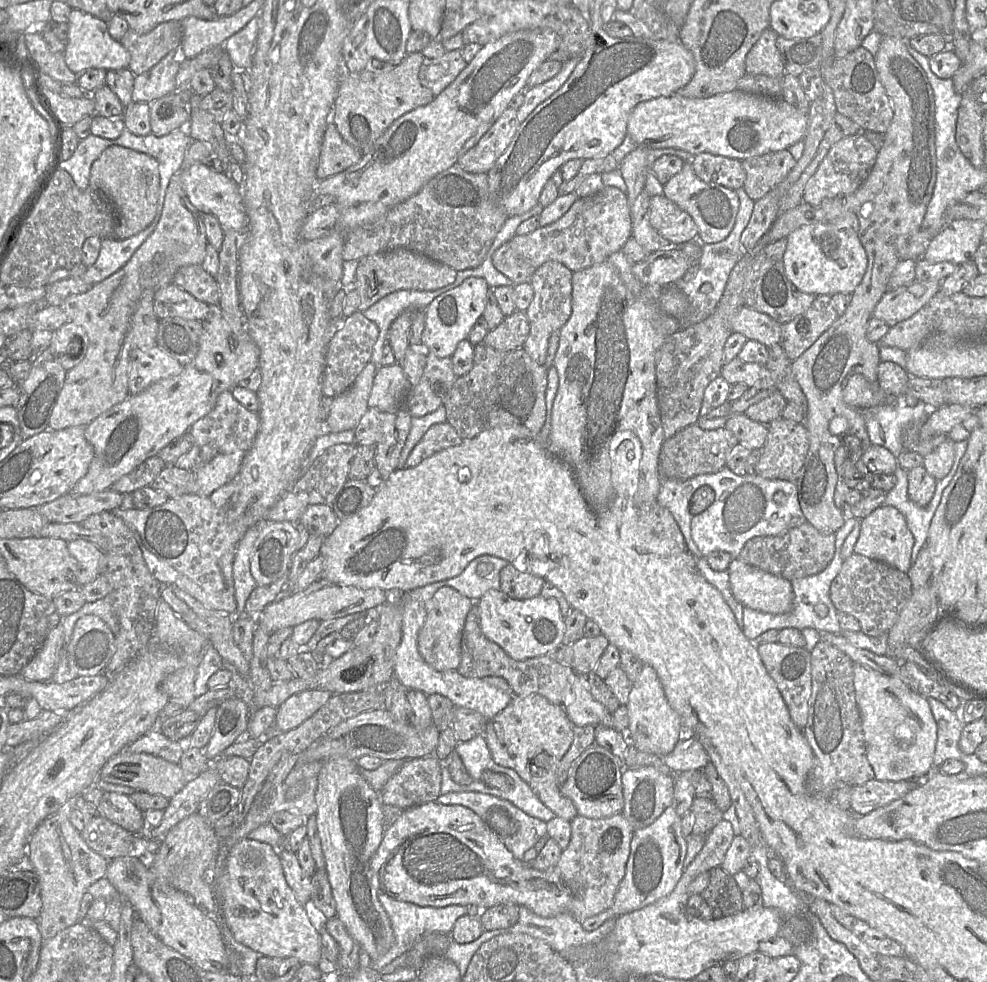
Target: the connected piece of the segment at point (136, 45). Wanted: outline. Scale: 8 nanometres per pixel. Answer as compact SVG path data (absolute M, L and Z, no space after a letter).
M167 21L145 34L129 29L119 42L130 54L128 68L134 75L139 75L151 69L171 50L180 48L182 35L180 22Z

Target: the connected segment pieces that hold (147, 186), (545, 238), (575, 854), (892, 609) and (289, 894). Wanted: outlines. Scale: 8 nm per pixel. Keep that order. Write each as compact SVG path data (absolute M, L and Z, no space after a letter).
M111 145L92 163L89 187L99 191L113 206L117 215L115 239L125 239L145 229L154 219L159 191L157 160L145 153Z
M608 186L591 196L578 198L554 223L526 235L515 235L509 243L535 268L547 261L556 261L575 272L606 261L611 254L622 250L631 236L632 222L627 194Z
M622 813L600 819L577 815L570 825L569 844L562 850L555 869L570 894L567 912L582 923L612 905L625 875L634 829Z
M857 553L843 562L830 586L830 599L837 612L855 617L860 623L861 631L872 637L890 631L911 595L912 584L907 573Z
M249 837L241 839L231 848L225 873L214 887L221 914L238 942L265 956L295 957L302 964L318 966L320 934L288 885L276 848Z

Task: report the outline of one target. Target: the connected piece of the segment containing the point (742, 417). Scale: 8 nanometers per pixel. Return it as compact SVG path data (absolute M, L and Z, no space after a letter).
M744 413L727 417L724 428L734 434L738 443L751 450L761 449L768 433L767 425L749 419Z

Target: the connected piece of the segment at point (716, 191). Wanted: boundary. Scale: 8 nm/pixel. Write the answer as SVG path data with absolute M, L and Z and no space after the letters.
M690 161L684 162L682 169L663 185L663 195L692 217L698 227L697 240L702 244L724 240L734 226L739 209L736 191L700 180Z

